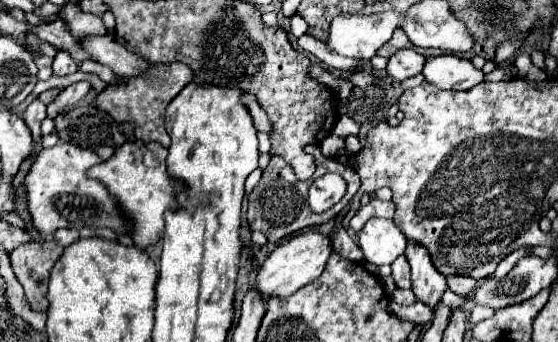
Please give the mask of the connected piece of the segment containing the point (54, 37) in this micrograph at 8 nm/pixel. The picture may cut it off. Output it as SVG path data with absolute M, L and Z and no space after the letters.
M57 19L57 21L51 23L51 25L39 23L35 31L39 31L39 37L41 37L43 41L55 45L57 49L69 51L71 57L77 61L77 65L83 63L85 59L89 59L89 55L85 53L85 49L81 49L81 45L79 45L79 43L73 39L73 35L69 33L69 29L67 29L67 25L65 25L63 19Z

